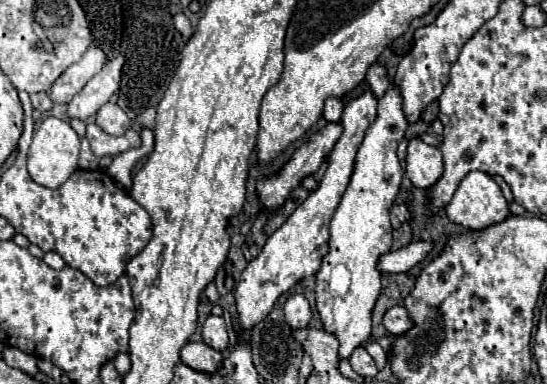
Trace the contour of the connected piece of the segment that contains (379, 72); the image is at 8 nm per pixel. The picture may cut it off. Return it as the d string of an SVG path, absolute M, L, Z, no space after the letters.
M374 62L374 64L368 68L366 80L368 80L370 90L374 92L376 98L382 98L384 92L390 88L390 80L388 80L386 66L382 66L382 64L378 64L378 62Z

